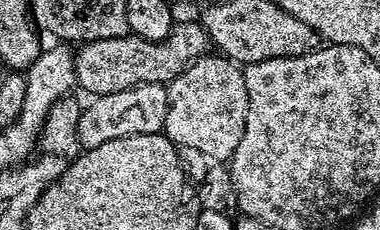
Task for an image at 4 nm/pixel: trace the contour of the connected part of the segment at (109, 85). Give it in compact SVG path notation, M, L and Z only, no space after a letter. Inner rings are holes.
M178 21L163 41L141 40L132 34L82 43L74 53L76 85L92 97L113 95L129 91L141 84L168 84L184 71L184 68L204 57L210 51L210 38L200 21Z

